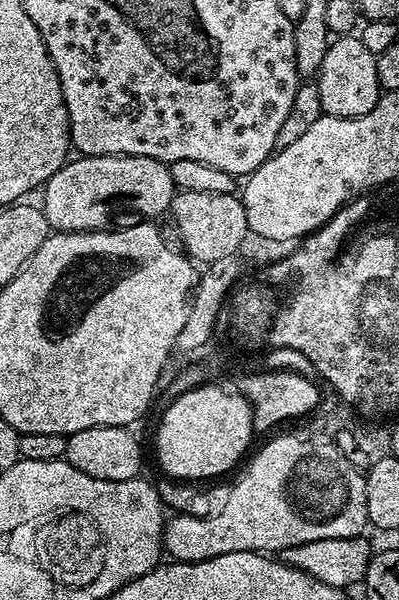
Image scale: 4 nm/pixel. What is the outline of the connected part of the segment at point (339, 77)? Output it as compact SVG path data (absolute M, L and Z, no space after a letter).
M357 35L336 36L325 51L325 59L321 59L321 67L314 82L321 97L321 107L328 117L356 117L369 115L373 107L379 102L381 90L377 83L377 63L375 54L365 47L365 43Z

